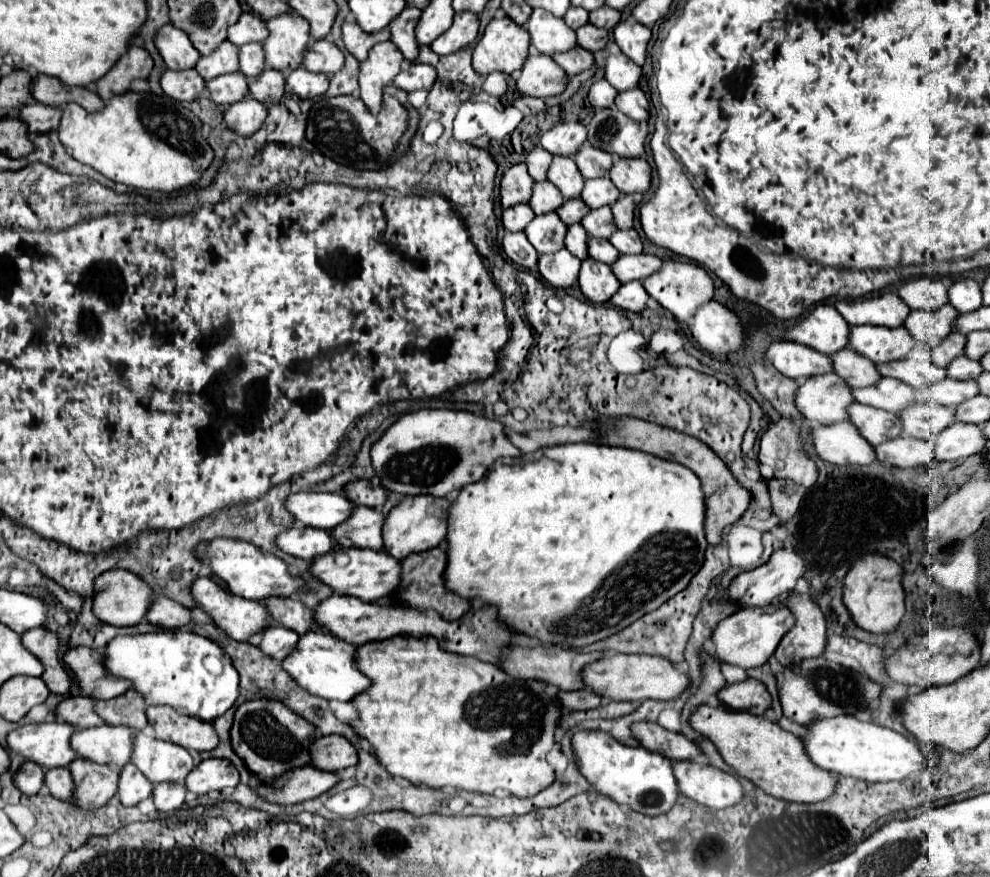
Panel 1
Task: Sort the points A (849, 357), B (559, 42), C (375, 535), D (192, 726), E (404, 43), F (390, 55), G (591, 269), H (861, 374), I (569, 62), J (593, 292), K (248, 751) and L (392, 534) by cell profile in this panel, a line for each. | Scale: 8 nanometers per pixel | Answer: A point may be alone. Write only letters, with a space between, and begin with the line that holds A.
A H
B
C
D
E
F
G J
I
K
L

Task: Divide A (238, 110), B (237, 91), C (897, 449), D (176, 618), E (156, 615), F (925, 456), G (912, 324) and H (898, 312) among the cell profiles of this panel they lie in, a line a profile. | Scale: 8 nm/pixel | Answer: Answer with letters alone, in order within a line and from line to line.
A
B
C F
D E
G
H

